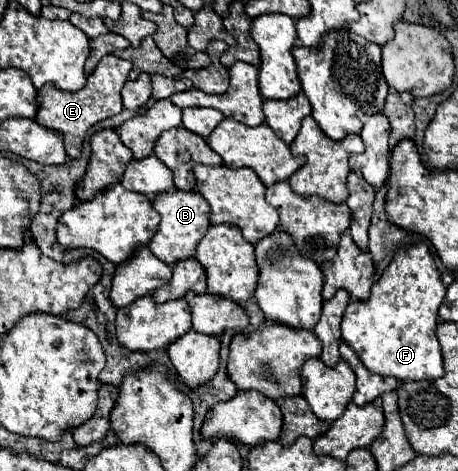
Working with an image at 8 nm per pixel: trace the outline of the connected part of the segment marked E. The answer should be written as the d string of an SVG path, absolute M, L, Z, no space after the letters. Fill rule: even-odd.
M106 55L106 57L102 57L98 67L94 69L94 73L88 75L86 85L80 91L60 91L54 85L44 85L38 91L36 123L44 125L44 127L50 127L50 129L62 131L64 133L66 153L68 153L68 157L76 159L76 155L80 155L80 151L82 151L82 143L84 143L86 131L92 125L96 125L98 121L114 117L114 115L118 115L124 109L120 91L122 91L124 83L128 81L130 71L132 71L132 63L130 61L120 59L116 55Z

